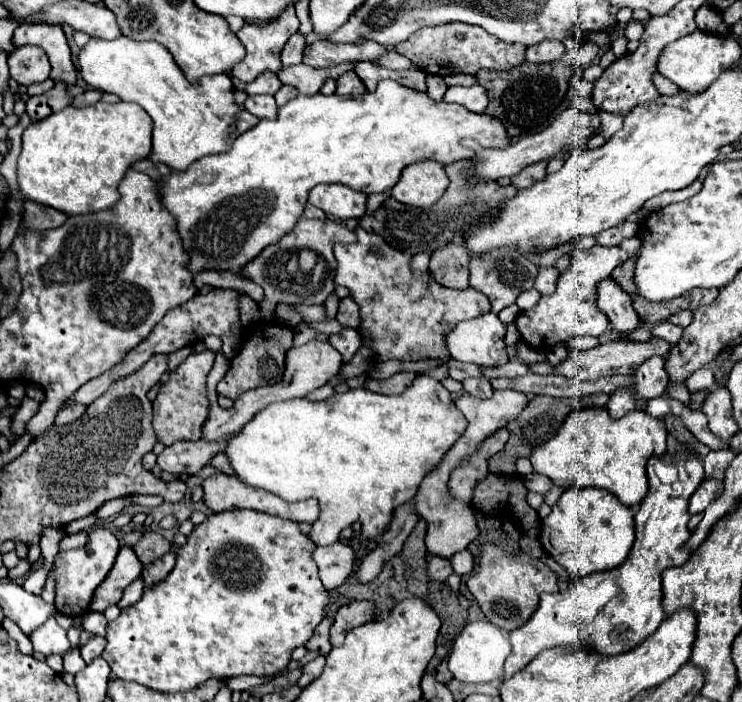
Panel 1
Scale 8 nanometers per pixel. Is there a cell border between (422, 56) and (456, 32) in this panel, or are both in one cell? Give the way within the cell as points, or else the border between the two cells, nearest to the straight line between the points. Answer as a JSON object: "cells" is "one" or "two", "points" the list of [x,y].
{"cells":"one","points":[[438,38]]}

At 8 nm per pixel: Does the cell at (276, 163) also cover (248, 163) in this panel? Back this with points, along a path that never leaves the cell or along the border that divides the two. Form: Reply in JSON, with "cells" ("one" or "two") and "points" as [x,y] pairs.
{"cells":"one","points":[[262,163]]}

